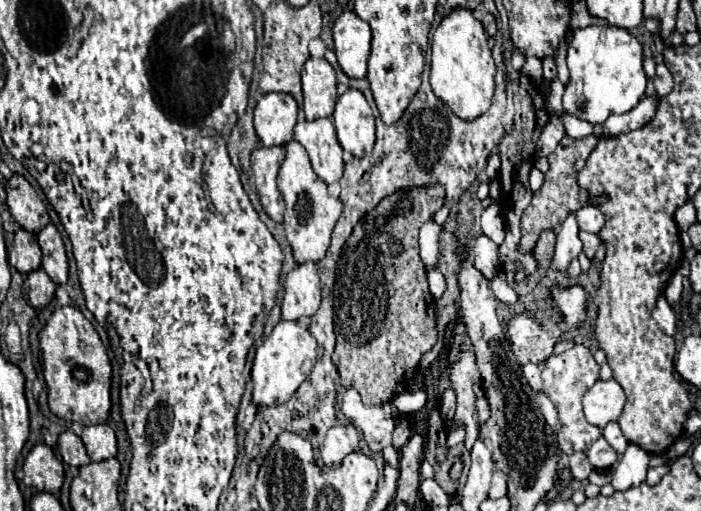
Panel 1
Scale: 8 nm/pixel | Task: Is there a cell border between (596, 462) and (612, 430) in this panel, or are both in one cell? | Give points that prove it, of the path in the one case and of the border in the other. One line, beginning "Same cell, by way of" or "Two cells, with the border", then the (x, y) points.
Two cells, with the border (602, 435), (605, 437), (605, 440), (607, 440), (607, 442), (615, 449), (615, 452), (617, 452), (619, 456)

